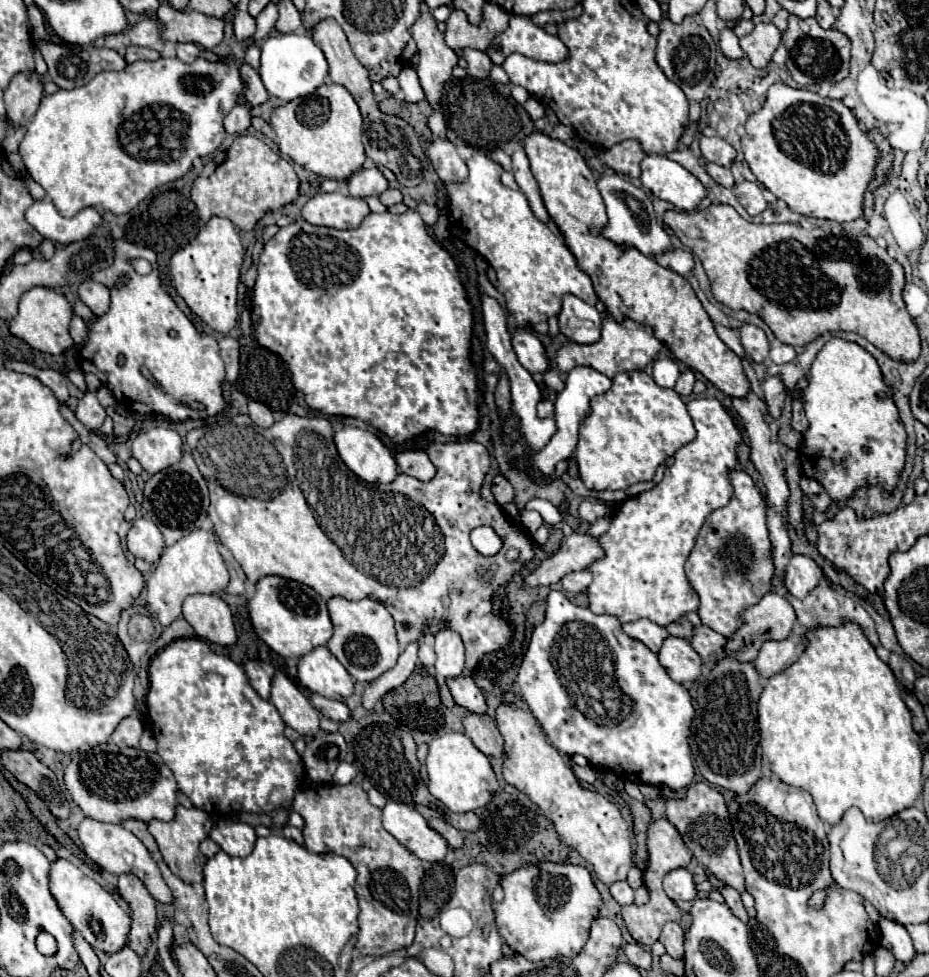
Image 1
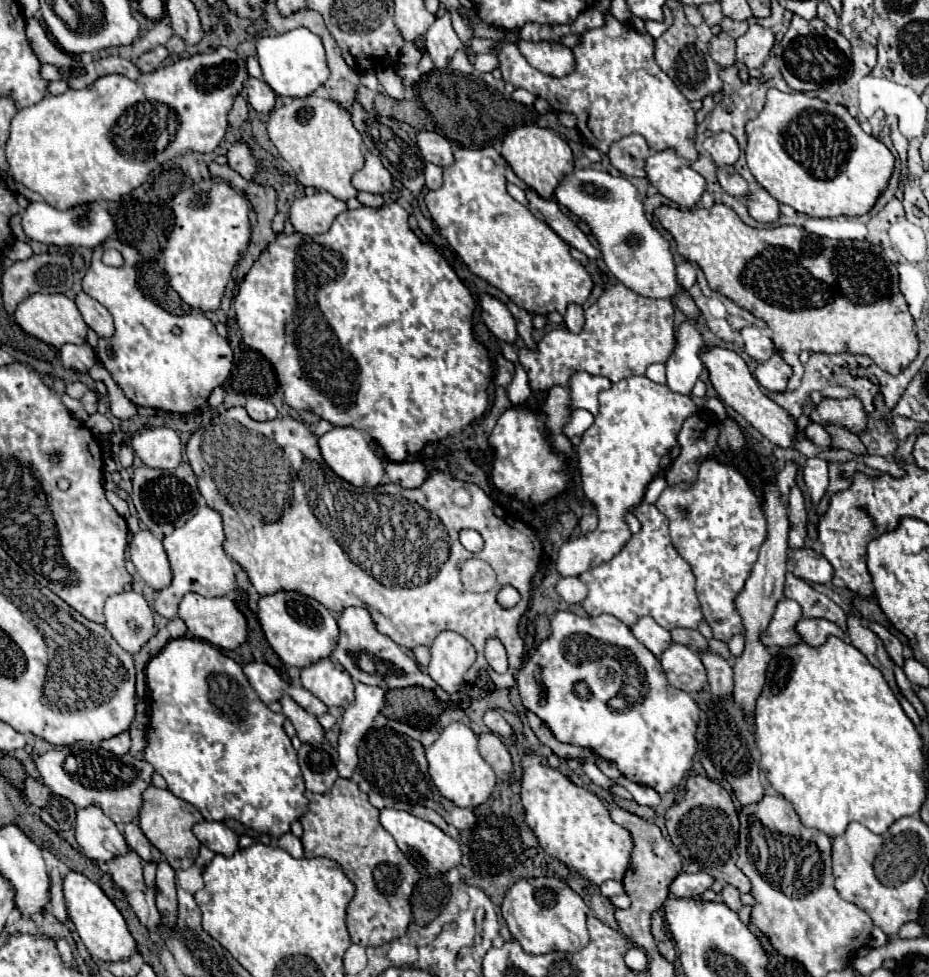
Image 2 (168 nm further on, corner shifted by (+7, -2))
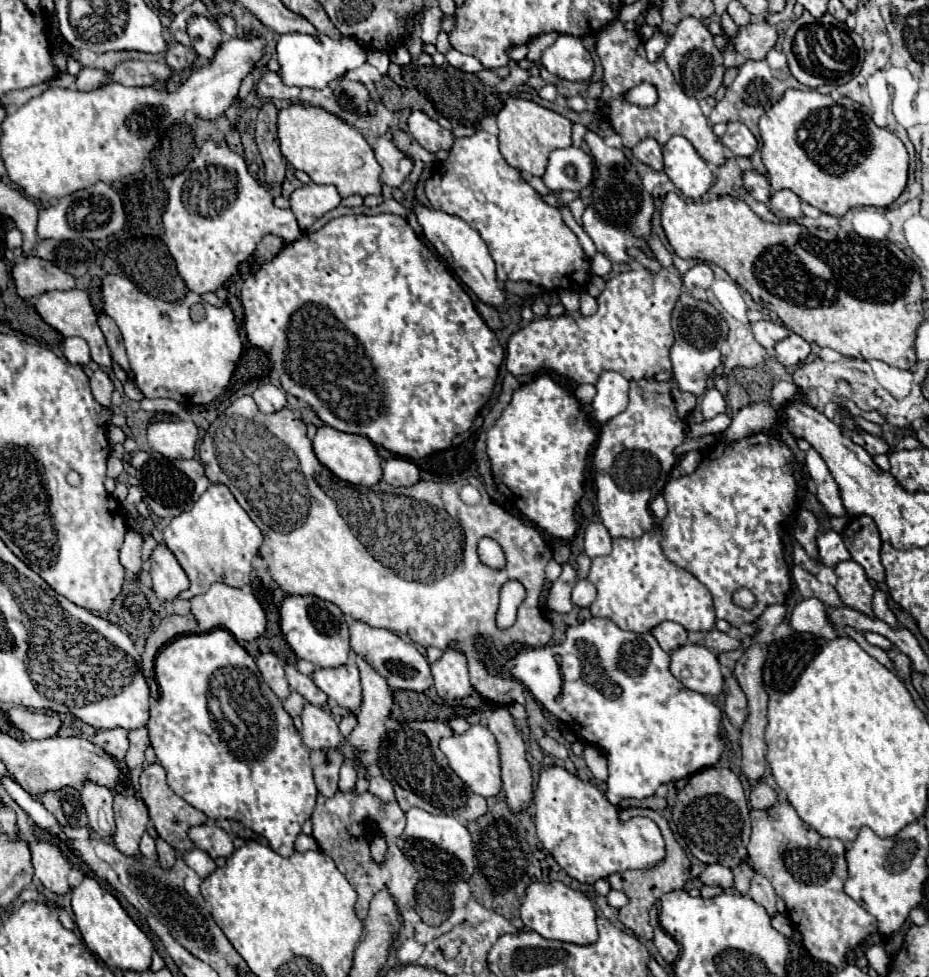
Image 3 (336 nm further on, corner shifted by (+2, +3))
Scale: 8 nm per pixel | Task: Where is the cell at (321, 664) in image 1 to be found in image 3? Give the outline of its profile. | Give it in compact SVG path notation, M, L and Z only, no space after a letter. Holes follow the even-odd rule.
M355 662L339 668L317 668L313 682L339 706L357 712L361 706L361 678Z

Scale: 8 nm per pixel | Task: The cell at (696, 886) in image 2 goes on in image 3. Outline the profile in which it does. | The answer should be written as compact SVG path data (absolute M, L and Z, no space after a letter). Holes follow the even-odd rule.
M711 864L703 870L701 878L699 878L703 884L707 886L721 886L723 890L729 890L733 888L733 872L731 868L725 868L721 864Z

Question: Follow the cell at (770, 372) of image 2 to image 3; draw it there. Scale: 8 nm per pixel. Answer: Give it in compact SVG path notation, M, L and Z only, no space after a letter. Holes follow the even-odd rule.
M789 334L785 340L777 342L775 352L777 352L777 360L785 368L795 368L809 356L811 344L807 340L803 340L799 334Z

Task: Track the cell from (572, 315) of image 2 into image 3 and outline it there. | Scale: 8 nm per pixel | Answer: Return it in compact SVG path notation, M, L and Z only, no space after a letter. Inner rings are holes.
M587 292L581 294L581 314L583 316L589 316L589 314L595 314L597 312L597 300L593 296L589 296Z

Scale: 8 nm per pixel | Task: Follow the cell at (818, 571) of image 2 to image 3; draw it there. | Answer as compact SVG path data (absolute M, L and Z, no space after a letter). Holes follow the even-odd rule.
M827 532L823 536L817 538L817 544L819 544L819 558L825 566L835 566L843 560L849 560L851 554L847 552L845 544L843 544L843 538L839 532Z

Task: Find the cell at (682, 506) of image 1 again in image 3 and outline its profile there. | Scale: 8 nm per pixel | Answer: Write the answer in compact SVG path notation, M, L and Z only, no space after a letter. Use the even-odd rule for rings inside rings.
M657 528L637 540L613 540L611 554L591 562L587 580L597 588L597 600L591 604L591 614L605 616L623 630L651 632L665 620L677 622L685 630L715 628L717 618L709 590L693 574L663 556Z

